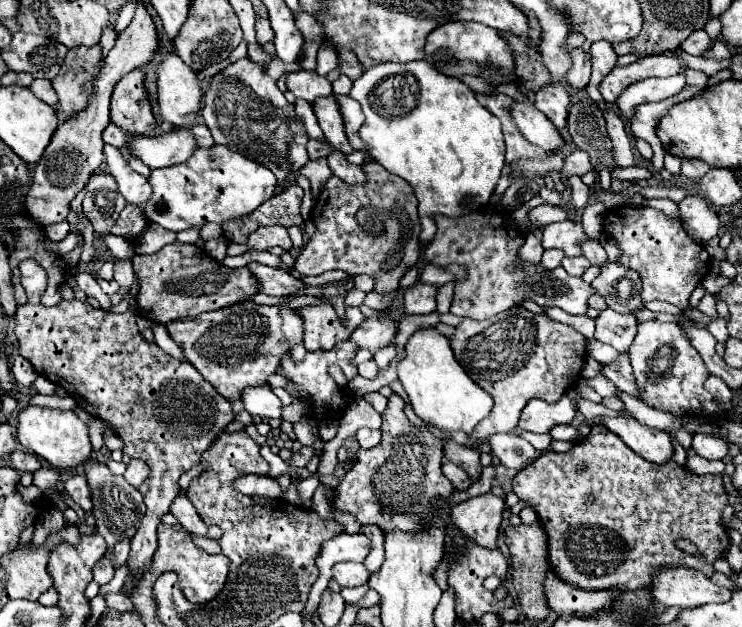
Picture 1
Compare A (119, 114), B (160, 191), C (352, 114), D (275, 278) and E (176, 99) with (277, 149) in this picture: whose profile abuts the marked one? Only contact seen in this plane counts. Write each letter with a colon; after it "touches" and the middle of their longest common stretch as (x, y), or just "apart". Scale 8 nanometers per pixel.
A: apart
B: touches (250, 159)
C: apart
D: apart
E: touches (201, 105)

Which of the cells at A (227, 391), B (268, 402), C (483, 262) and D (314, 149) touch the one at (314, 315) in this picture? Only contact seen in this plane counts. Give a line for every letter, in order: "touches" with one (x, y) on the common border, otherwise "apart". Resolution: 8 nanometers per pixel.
A: touches (303, 324)
B: apart
C: apart
D: apart

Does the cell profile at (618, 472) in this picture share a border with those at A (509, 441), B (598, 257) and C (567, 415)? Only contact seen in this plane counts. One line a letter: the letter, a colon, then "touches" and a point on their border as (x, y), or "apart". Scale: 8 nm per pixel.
A: touches (526, 465)
B: apart
C: apart

